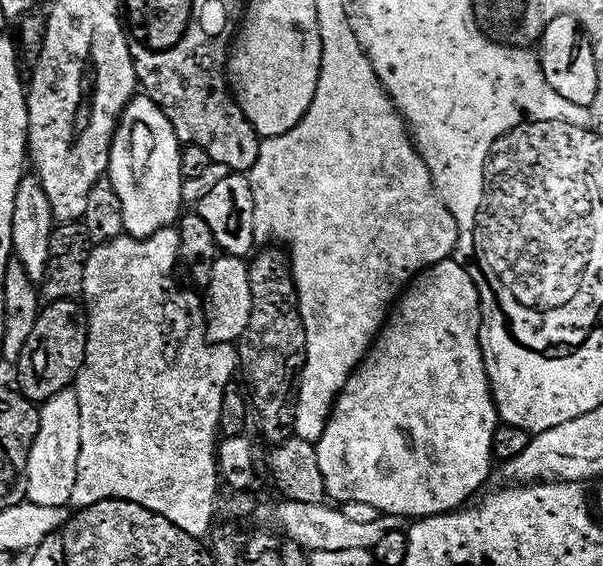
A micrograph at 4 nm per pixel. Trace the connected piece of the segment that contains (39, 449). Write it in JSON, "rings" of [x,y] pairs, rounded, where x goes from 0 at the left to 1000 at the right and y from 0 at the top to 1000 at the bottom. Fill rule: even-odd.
{"rings":[[[123,686],[98,693],[70,714],[65,761],[50,797],[45,827],[45,885],[68,896],[103,899],[118,892],[134,797],[134,723]]]}

